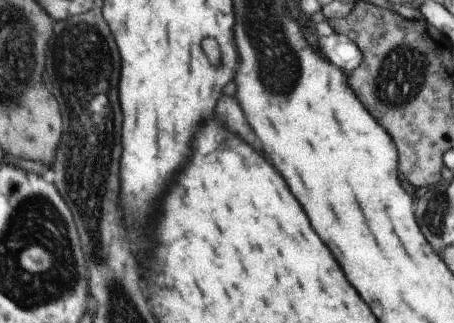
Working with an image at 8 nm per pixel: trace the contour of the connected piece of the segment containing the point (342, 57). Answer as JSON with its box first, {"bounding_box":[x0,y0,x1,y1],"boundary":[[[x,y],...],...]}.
{"bounding_box":[318,33,362,74],"boundary":[[[331,33],[328,37],[318,37],[321,50],[337,68],[345,68],[351,74],[362,62],[360,47],[346,36]]]}

